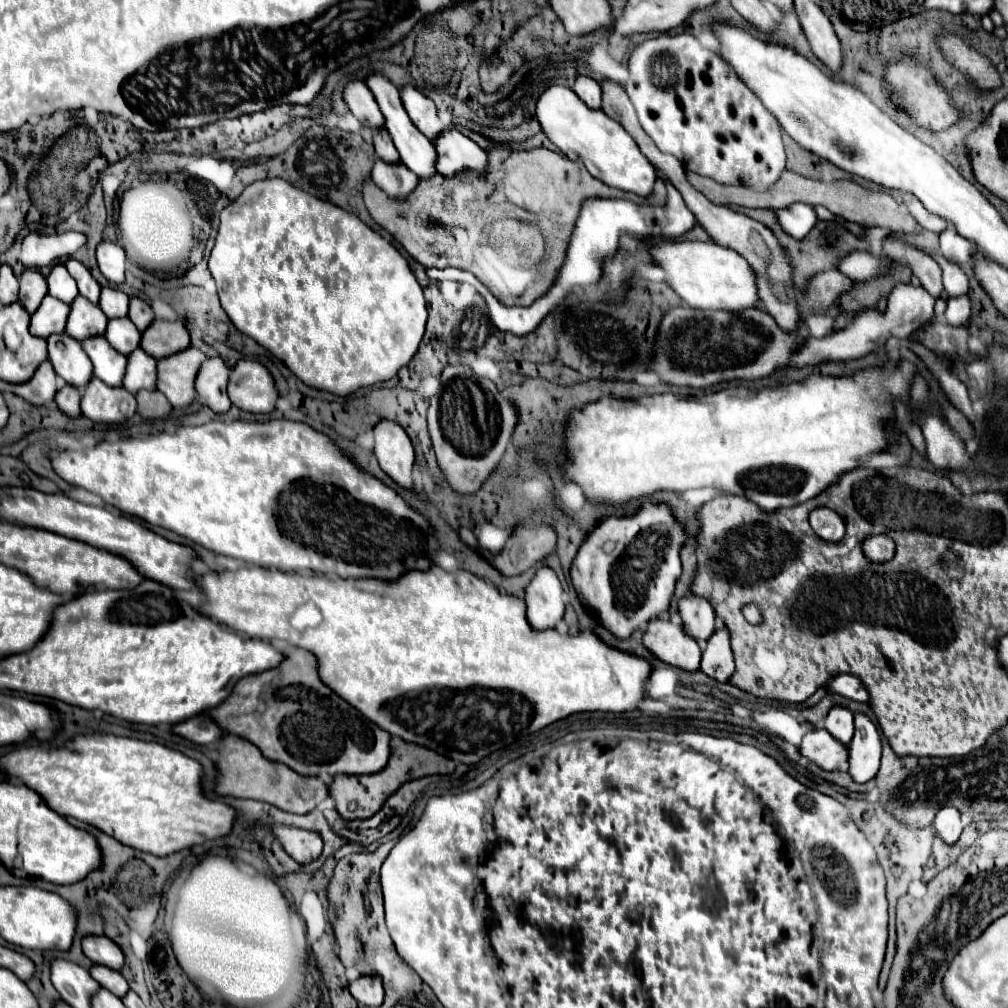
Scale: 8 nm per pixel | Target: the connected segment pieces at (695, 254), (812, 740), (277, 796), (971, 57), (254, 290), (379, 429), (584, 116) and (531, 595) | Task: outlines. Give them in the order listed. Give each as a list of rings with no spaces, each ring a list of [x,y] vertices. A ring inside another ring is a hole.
[[[681,241],[681,243],[659,243],[653,249],[653,259],[669,275],[669,285],[679,293],[679,297],[693,309],[703,311],[729,311],[739,313],[745,309],[759,309],[759,289],[757,273],[747,263],[747,259],[717,243]]]
[[[827,729],[805,733],[801,753],[807,759],[813,759],[825,771],[839,771],[839,765],[849,761],[849,747],[837,741]]]
[[[225,735],[223,747],[219,749],[217,767],[221,771],[219,783],[215,791],[219,795],[233,795],[241,799],[257,799],[271,803],[275,807],[281,807],[289,813],[307,813],[313,811],[321,801],[329,797],[329,783],[321,777],[307,777],[299,775],[291,767],[267,759],[251,741],[239,737],[239,735]]]
[[[945,35],[937,39],[941,53],[953,63],[965,77],[981,91],[993,91],[1001,85],[999,75],[995,67],[989,63],[987,57],[983,57],[979,51],[971,49],[963,39],[955,35]]]
[[[281,177],[263,179],[251,183],[235,201],[229,203],[221,211],[221,227],[215,239],[215,247],[209,255],[209,271],[213,279],[217,281],[217,291],[221,297],[221,307],[233,321],[233,325],[255,339],[259,345],[269,349],[275,357],[279,357],[305,385],[315,389],[325,389],[335,395],[349,395],[357,391],[359,387],[373,385],[377,381],[387,381],[399,373],[399,369],[407,367],[413,355],[419,349],[419,343],[423,339],[425,321],[427,321],[427,303],[423,297],[423,287],[419,285],[417,277],[413,275],[407,259],[379,233],[375,233],[371,227],[367,227],[357,215],[329,203],[323,199],[317,199],[315,195],[309,195],[301,191],[299,187],[291,185],[289,181]]]
[[[381,419],[375,425],[375,457],[381,469],[393,477],[399,485],[411,489],[411,467],[415,461],[413,445],[405,429],[389,419]]]
[[[563,85],[547,87],[537,101],[537,119],[545,135],[559,147],[559,151],[571,161],[583,161],[595,179],[641,197],[653,193],[653,185],[657,181],[655,167],[641,153],[633,137],[623,129],[621,123],[607,117],[603,111],[589,109],[573,89]]]
[[[543,565],[537,569],[533,581],[527,585],[527,619],[535,629],[555,627],[565,613],[563,587],[557,573]]]

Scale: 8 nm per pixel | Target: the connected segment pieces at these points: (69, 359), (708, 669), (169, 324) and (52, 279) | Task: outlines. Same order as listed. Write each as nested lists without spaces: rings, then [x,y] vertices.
[[[51,335],[49,343],[49,361],[55,367],[57,375],[63,377],[73,387],[85,387],[93,377],[93,363],[83,351],[81,343],[69,335]]]
[[[719,625],[707,641],[707,649],[701,657],[701,671],[715,677],[717,681],[727,681],[735,671],[735,659],[731,649],[731,635],[725,625]]]
[[[155,319],[141,337],[141,349],[149,355],[173,355],[189,345],[189,331],[181,321]]]
[[[61,263],[51,269],[51,273],[47,277],[47,285],[49,285],[49,295],[67,305],[71,305],[73,299],[79,295],[75,279],[69,275],[65,265],[61,265]]]

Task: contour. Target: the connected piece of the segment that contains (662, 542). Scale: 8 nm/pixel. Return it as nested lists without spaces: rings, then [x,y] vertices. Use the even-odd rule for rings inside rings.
[[[643,503],[643,505],[639,507],[639,511],[633,513],[633,515],[627,515],[627,517],[615,517],[615,515],[611,515],[611,517],[607,517],[605,521],[601,521],[601,523],[587,535],[585,543],[581,545],[581,549],[579,549],[579,553],[577,553],[575,561],[573,561],[575,571],[571,571],[571,581],[573,581],[573,585],[575,585],[577,593],[579,593],[579,599],[583,601],[585,607],[593,609],[593,611],[599,615],[601,623],[603,623],[609,631],[613,631],[617,637],[623,637],[623,639],[629,637],[635,629],[643,627],[649,619],[659,617],[659,615],[663,615],[663,613],[669,611],[669,603],[671,603],[671,597],[673,597],[673,591],[675,591],[675,583],[677,583],[677,579],[681,577],[681,571],[683,571],[683,569],[681,569],[681,549],[683,549],[687,537],[689,537],[689,535],[687,535],[687,529],[685,529],[683,523],[673,515],[673,509],[671,509],[669,503]]]

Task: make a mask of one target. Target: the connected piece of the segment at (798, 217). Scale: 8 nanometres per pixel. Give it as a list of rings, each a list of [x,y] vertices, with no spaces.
[[[793,203],[791,207],[775,211],[775,219],[779,227],[795,239],[803,239],[811,231],[813,223],[817,223],[817,215],[813,207],[803,203]]]

